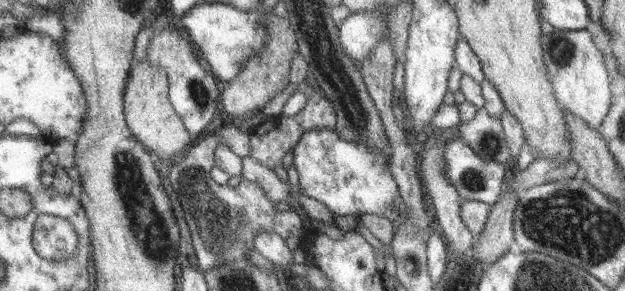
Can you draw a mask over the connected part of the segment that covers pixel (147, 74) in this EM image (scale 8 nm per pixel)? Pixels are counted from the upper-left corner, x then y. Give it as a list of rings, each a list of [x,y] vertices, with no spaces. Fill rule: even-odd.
[[[147,58],[141,61],[134,61],[133,68],[129,71],[129,80],[125,86],[125,120],[128,122],[129,128],[138,141],[141,141],[150,152],[155,152],[160,158],[166,160],[176,160],[179,158],[188,146],[192,145],[192,136],[185,128],[184,121],[180,114],[173,107],[172,101],[169,99],[169,77],[168,72],[163,68],[157,68],[152,65],[152,60]]]

